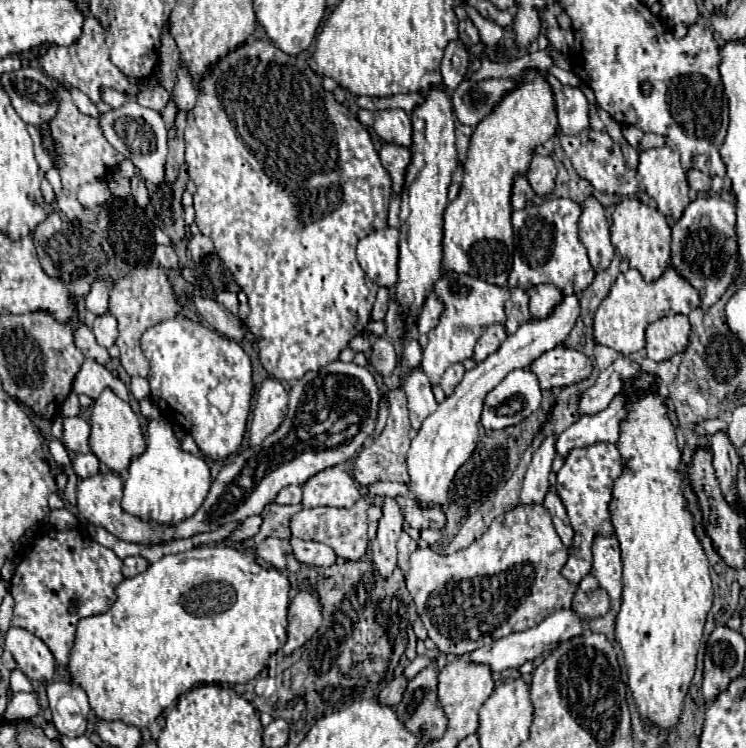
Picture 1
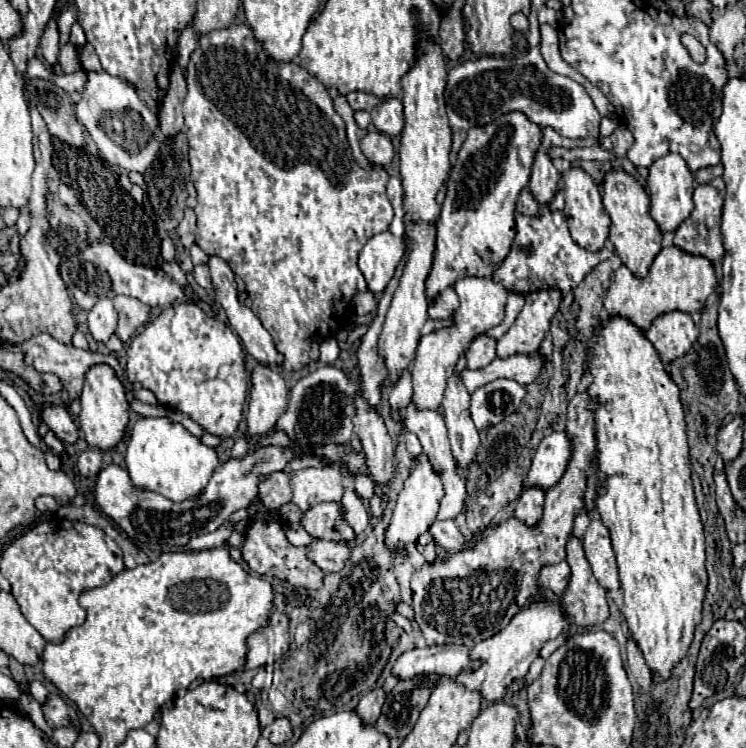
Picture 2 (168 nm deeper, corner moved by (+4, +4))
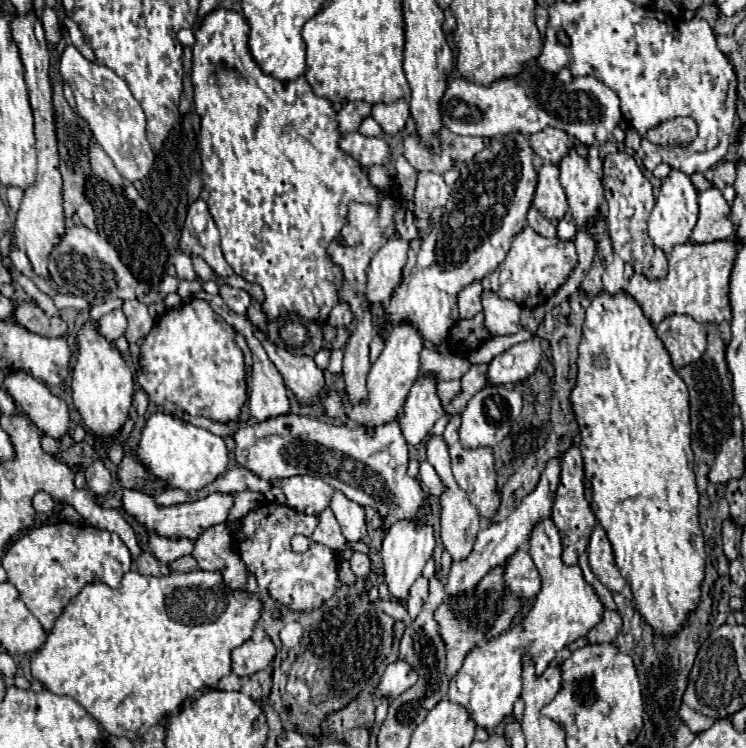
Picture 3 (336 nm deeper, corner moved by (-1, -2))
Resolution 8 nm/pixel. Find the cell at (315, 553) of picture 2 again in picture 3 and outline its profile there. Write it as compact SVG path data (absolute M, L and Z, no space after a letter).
M356 552L356 554L350 558L350 566L352 566L356 578L362 578L362 576L366 576L366 574L370 572L370 558L368 558L366 554Z

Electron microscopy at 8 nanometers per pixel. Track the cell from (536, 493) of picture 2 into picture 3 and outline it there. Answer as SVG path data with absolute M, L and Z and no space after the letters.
M552 520L538 524L538 532L530 536L530 556L542 578L542 588L532 610L510 632L486 642L484 646L472 648L458 674L450 680L450 702L464 706L478 728L494 730L506 716L512 714L512 706L522 690L520 674L524 652L532 652L536 672L542 674L554 660L556 652L580 636L586 636L604 614L604 604L596 596L594 588L584 580L580 566L568 566L562 562L562 540Z

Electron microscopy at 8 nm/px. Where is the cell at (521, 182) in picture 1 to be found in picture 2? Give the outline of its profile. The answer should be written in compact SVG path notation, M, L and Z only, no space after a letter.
M523 188L517 200L517 212L521 214L539 214L539 202L533 198L529 188Z

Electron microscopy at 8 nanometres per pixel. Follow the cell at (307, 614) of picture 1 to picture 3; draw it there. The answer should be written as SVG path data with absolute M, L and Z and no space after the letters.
M264 638L262 642L246 640L242 646L232 650L232 672L238 676L252 676L264 670L276 656L276 646Z

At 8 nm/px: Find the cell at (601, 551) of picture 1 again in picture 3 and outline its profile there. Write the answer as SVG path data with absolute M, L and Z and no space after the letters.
M596 526L592 536L590 536L590 544L588 544L588 562L590 568L594 572L594 576L610 590L610 592L620 592L626 584L626 580L622 578L616 562L614 562L614 554L612 554L612 546L608 542L608 536L604 532L602 526Z

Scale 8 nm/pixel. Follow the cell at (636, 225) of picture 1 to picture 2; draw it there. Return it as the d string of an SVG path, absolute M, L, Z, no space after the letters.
M609 172L605 178L605 194L603 194L603 206L605 212L611 218L611 234L609 240L615 246L615 252L619 254L619 258L623 260L623 264L639 278L647 276L651 262L655 260L655 256L661 252L661 240L663 240L663 232L659 230L657 222L651 218L649 214L649 196L647 196L647 204L645 204L645 190L643 186L631 178L625 172Z

